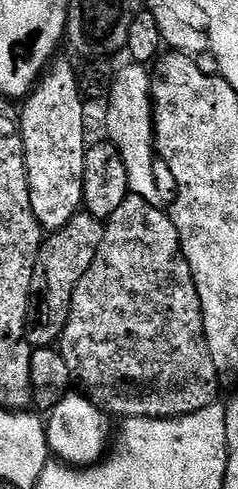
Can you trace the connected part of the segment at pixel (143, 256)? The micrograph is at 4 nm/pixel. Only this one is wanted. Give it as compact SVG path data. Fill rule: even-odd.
M129 195L113 215L106 218L101 247L95 250L95 258L85 271L81 283L77 283L77 291L73 291L73 303L69 311L69 323L57 348L67 362L74 384L81 390L82 396L89 398L98 409L112 418L128 417L183 417L193 411L201 411L205 407L216 404L220 400L219 372L213 367L213 355L209 355L209 343L205 339L205 323L201 311L201 299L197 295L197 287L193 283L193 275L189 271L189 263L183 254L183 248L177 235L177 227L171 222L170 212L161 208L154 201Z

